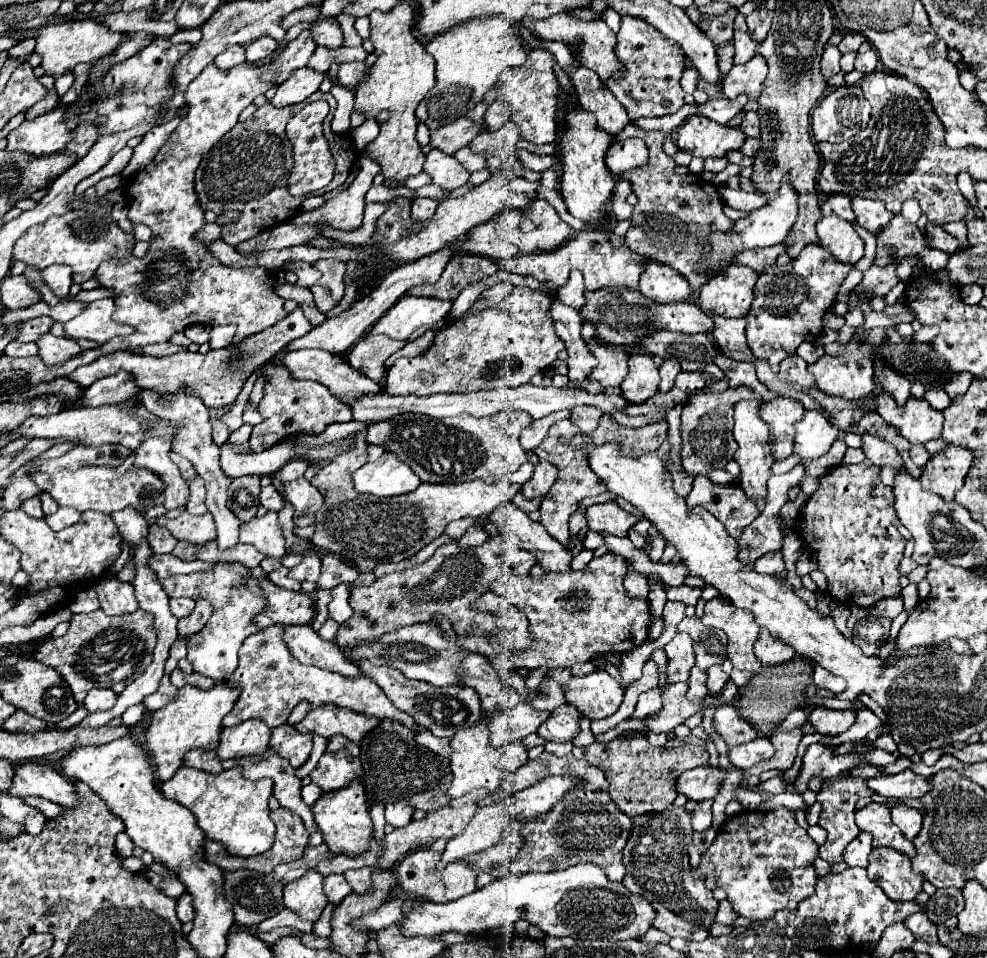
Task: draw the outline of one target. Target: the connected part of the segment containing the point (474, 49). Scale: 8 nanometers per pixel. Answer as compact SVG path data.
M498 15L462 23L448 33L436 35L424 49L436 59L436 85L418 105L416 117L426 123L430 131L464 117L492 89L500 73L522 67L528 57L520 35Z

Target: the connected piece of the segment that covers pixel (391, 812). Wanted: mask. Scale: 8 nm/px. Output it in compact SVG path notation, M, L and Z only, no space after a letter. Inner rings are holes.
M390 803L386 805L386 821L394 827L406 827L412 821L412 813L414 809L410 807L410 803Z

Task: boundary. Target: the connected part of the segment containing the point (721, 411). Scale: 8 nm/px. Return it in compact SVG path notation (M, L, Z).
M736 387L724 393L696 393L682 409L682 467L692 475L708 475L710 469L724 469L736 451L732 437L732 411L742 399L758 399L750 387Z

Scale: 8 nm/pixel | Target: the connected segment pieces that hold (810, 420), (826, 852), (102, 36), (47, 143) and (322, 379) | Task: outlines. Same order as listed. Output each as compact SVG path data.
M806 411L804 419L796 423L794 453L798 453L802 459L816 459L828 453L836 437L836 427L832 427L832 423L820 411Z
M844 771L844 773L836 775L836 777L824 779L822 791L818 793L816 801L822 805L822 813L820 813L818 825L822 829L826 829L828 835L826 835L826 843L820 847L818 855L824 861L828 861L830 865L844 861L846 845L860 835L860 829L854 823L854 805L856 805L856 801L862 799L862 797L872 797L872 795L874 795L874 791L866 785L866 777L850 777L850 771Z
M82 19L82 21L66 21L66 23L54 23L44 27L44 31L38 35L36 53L42 55L42 67L46 75L60 77L64 73L70 73L78 63L94 63L110 53L114 53L128 33L114 33L108 29L108 25L94 21L94 19Z
M60 103L50 113L42 115L42 117L38 117L34 121L24 121L18 129L14 129L8 135L6 149L8 151L24 151L26 155L32 155L32 157L42 157L42 155L50 155L50 153L62 151L72 137L74 137L74 133L66 129L66 123L64 123L64 105Z
M300 349L300 351L290 351L286 355L282 355L282 365L292 373L292 377L296 379L312 379L318 381L322 385L326 385L330 389L330 393L342 401L344 405L364 397L364 395L372 395L378 393L382 387L378 383L374 383L372 379L368 379L366 375L360 375L356 369L348 367L348 363L344 361L344 357L340 355L332 355L328 351L320 351L320 349Z

